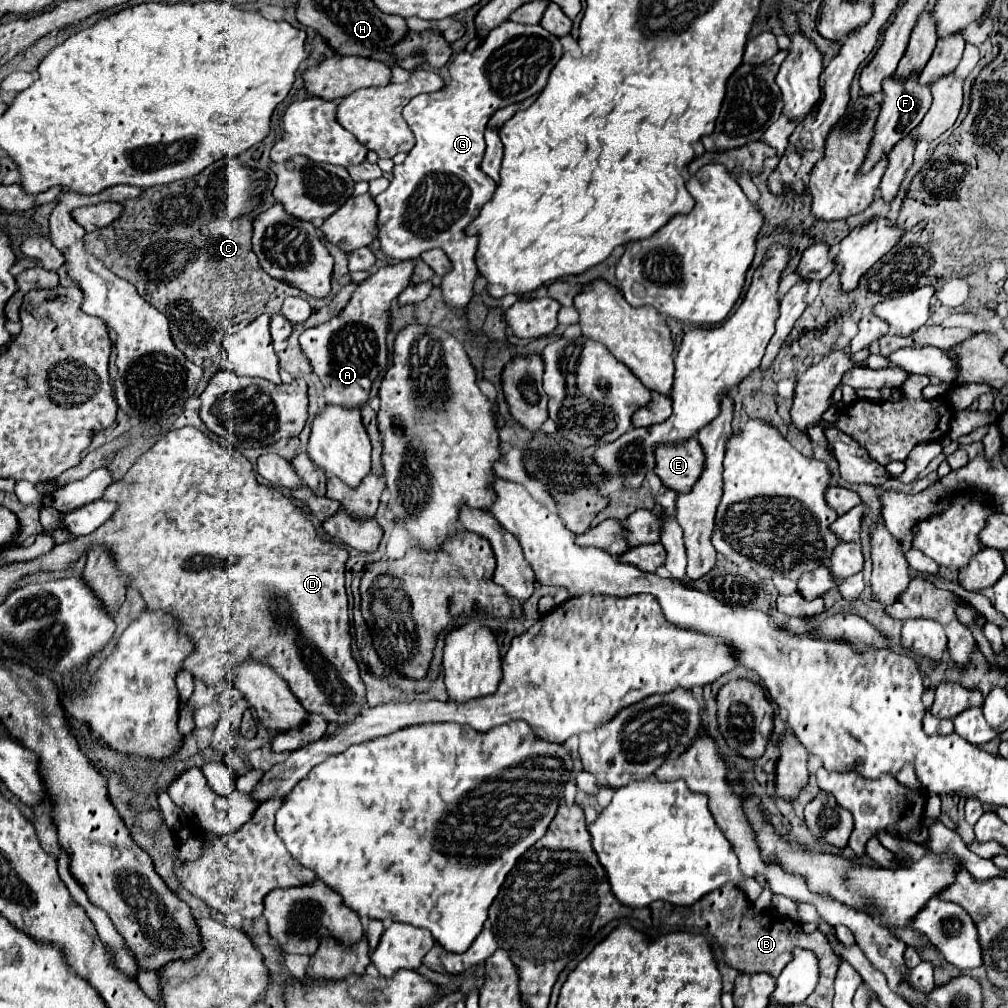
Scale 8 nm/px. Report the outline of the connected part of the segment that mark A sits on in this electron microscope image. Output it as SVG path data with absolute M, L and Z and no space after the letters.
M403 260L393 266L383 266L355 288L347 306L329 322L307 328L299 336L301 350L309 358L313 372L325 384L325 400L331 404L361 408L369 398L371 384L387 368L387 314L391 302L411 282L415 260Z

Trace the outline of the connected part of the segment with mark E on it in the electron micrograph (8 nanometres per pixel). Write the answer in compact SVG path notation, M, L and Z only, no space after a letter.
M695 438L655 448L655 470L665 486L675 492L689 492L703 472L703 450Z

